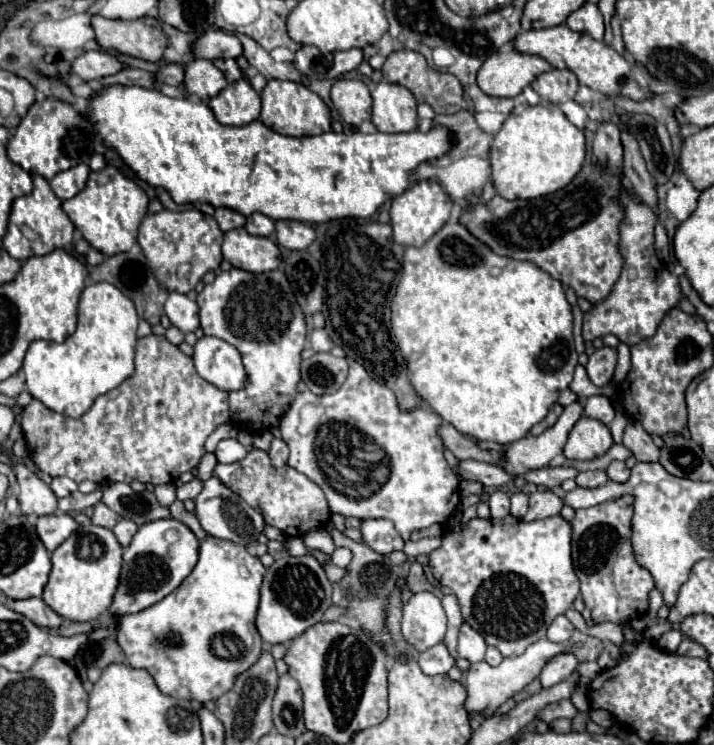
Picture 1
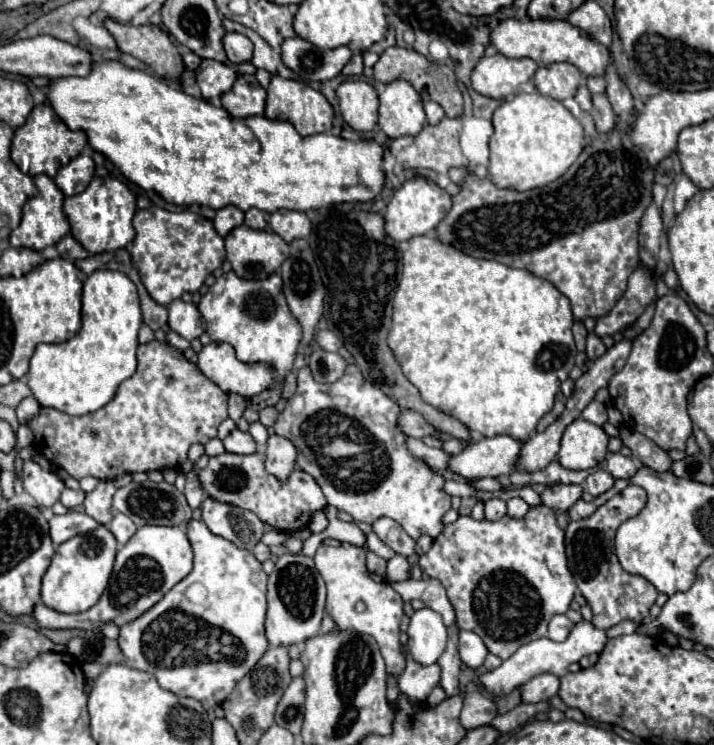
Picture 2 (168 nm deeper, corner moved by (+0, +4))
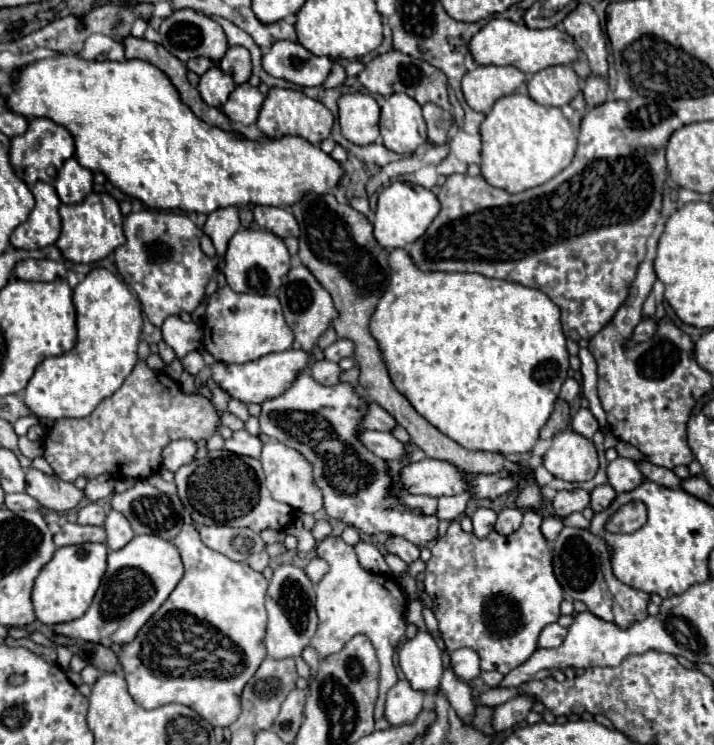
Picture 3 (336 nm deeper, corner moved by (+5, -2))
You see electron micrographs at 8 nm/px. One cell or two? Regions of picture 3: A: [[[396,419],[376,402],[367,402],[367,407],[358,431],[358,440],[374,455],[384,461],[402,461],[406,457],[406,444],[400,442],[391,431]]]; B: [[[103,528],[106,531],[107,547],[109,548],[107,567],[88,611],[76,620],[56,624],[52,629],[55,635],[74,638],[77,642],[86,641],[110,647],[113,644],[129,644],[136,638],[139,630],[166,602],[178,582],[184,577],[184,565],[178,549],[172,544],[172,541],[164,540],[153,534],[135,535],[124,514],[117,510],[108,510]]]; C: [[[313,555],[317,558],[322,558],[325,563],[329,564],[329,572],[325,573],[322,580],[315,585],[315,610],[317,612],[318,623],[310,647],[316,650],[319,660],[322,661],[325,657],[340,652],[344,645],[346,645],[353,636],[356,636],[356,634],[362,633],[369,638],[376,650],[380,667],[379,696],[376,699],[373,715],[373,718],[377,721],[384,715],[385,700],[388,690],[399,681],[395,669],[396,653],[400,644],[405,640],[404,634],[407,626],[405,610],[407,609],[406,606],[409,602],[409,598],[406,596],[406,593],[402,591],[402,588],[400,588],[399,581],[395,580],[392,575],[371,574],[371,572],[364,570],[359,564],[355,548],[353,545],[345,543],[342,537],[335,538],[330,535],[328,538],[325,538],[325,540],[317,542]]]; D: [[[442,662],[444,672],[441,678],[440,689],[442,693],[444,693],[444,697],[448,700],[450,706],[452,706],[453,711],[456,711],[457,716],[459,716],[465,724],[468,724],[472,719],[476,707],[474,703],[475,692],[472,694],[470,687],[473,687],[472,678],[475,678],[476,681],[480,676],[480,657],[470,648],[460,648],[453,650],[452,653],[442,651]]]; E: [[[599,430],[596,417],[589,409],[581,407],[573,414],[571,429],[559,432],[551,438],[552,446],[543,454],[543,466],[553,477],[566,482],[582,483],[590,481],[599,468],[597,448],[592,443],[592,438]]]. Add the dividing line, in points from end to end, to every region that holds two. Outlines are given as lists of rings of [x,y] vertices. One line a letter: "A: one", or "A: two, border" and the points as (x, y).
A: two, border (361, 429), (366, 428), (390, 432)
B: two, border (134, 534), (122, 547), (109, 551)
C: one
D: two, border (449, 653), (451, 669), (461, 679), (471, 684)
E: two, border (571, 429), (581, 435), (591, 441)

